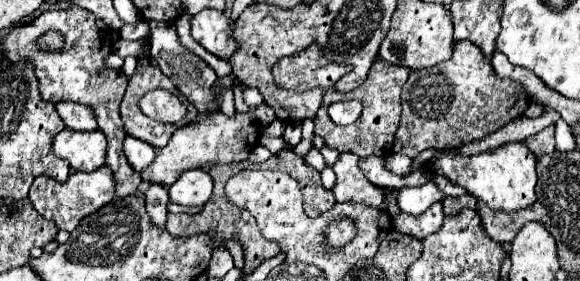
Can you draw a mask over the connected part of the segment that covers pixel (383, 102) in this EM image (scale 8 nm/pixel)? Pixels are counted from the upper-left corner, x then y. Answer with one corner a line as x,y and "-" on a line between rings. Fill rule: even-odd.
377,58
371,66
371,70
369,70
367,80
359,88
348,93
327,90
323,94
321,108
319,108
319,112
313,120
315,122
315,134
321,136
329,148
335,148
339,152
353,152
359,158
367,158
371,154
385,156
389,152
391,144
393,144
395,130
397,130
397,124
399,124
399,118
401,118
401,98
399,96
401,96
403,84
407,80
407,70
409,68
405,68
405,66
393,66
393,64
387,64
387,62
-
347,98
355,98
363,104
361,116
351,126
333,124
331,118
329,118
329,112
327,112
329,104
331,102
341,102
341,100
347,100

